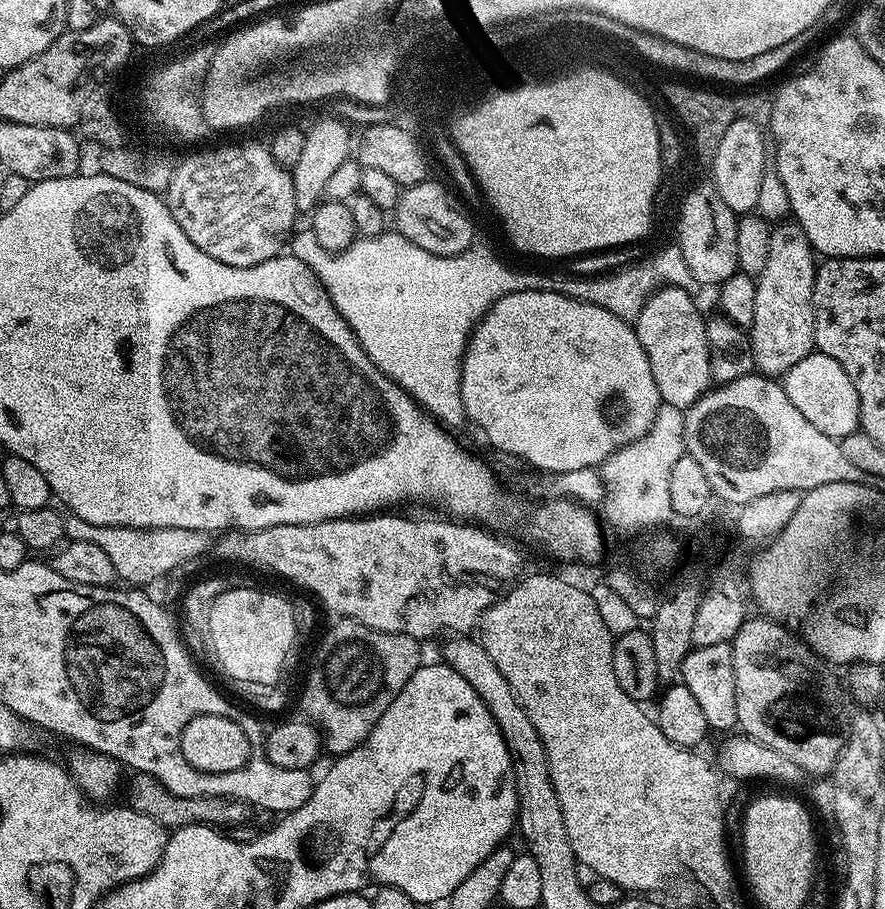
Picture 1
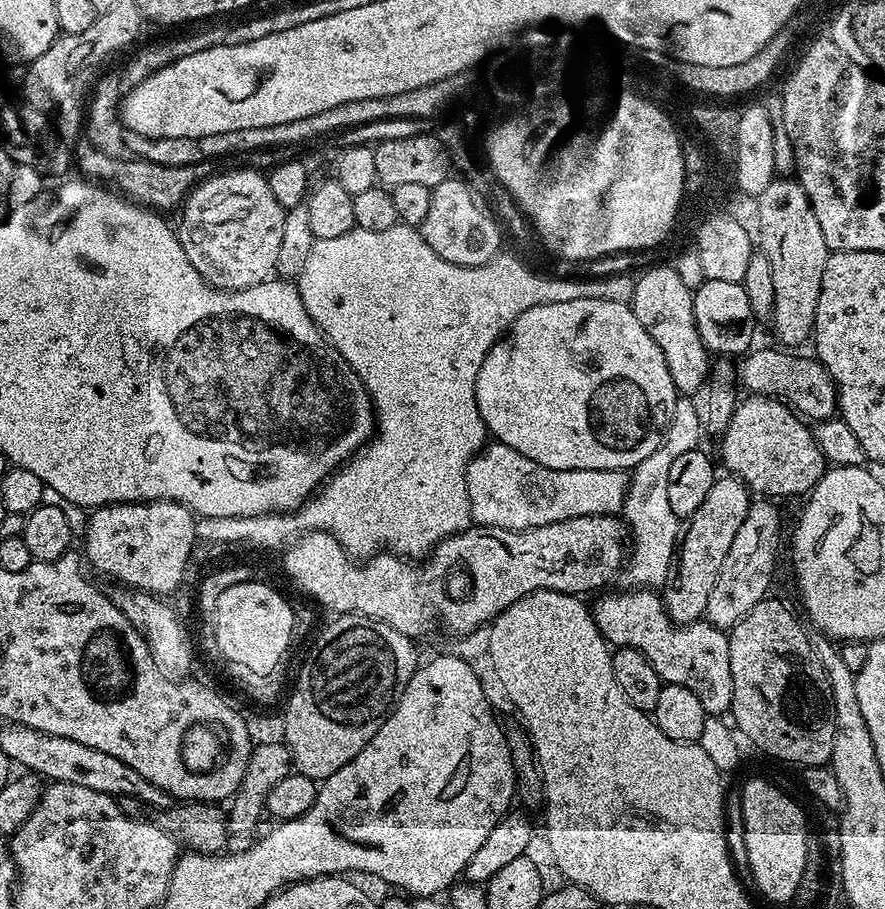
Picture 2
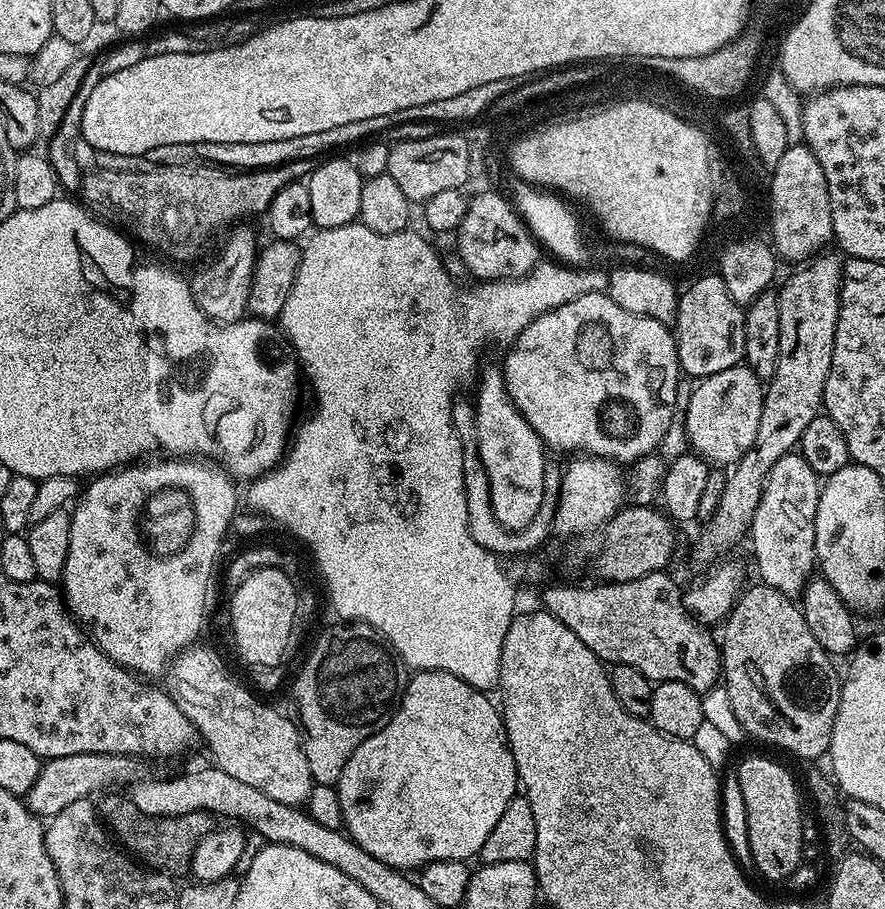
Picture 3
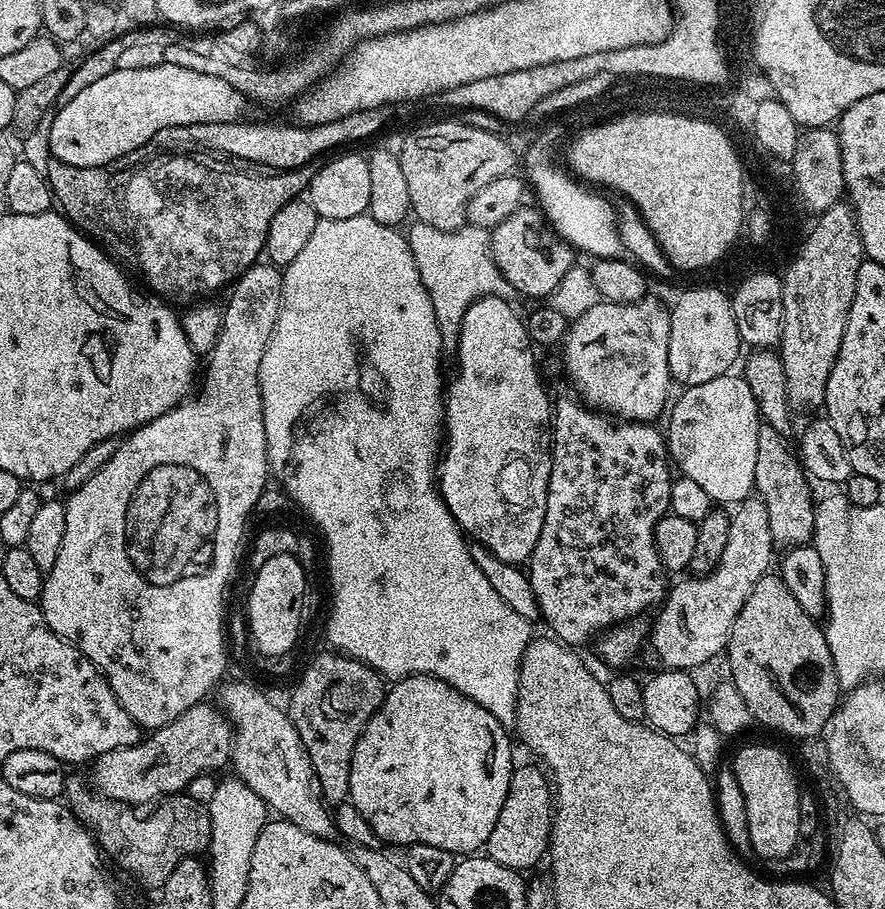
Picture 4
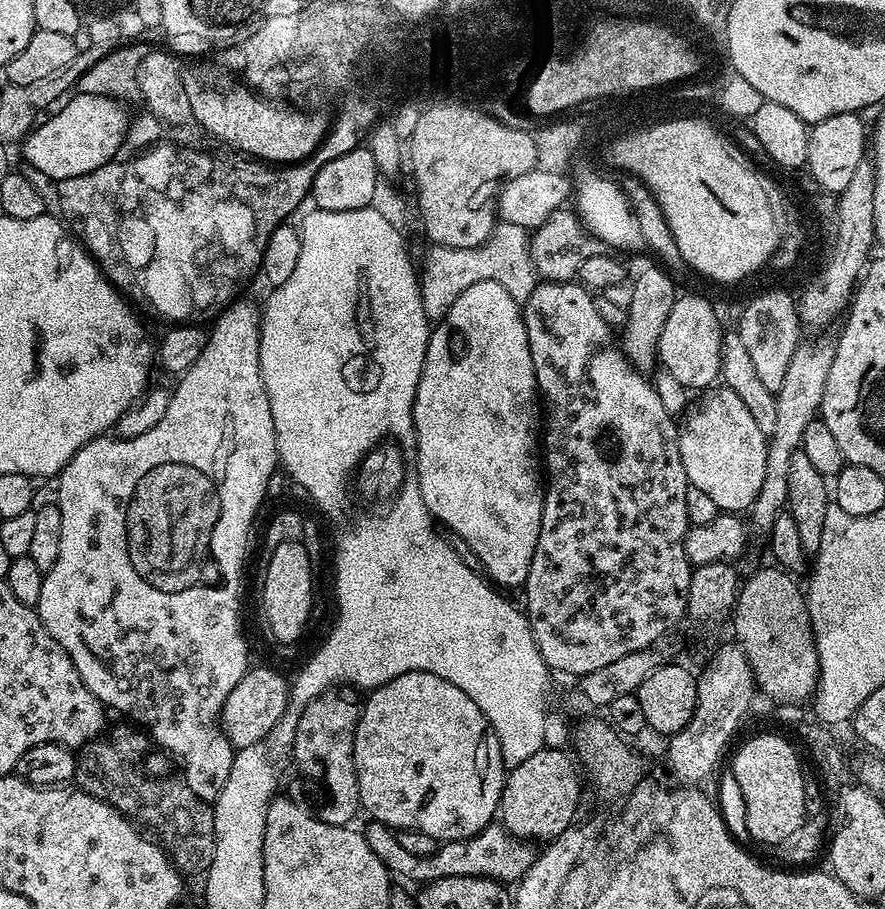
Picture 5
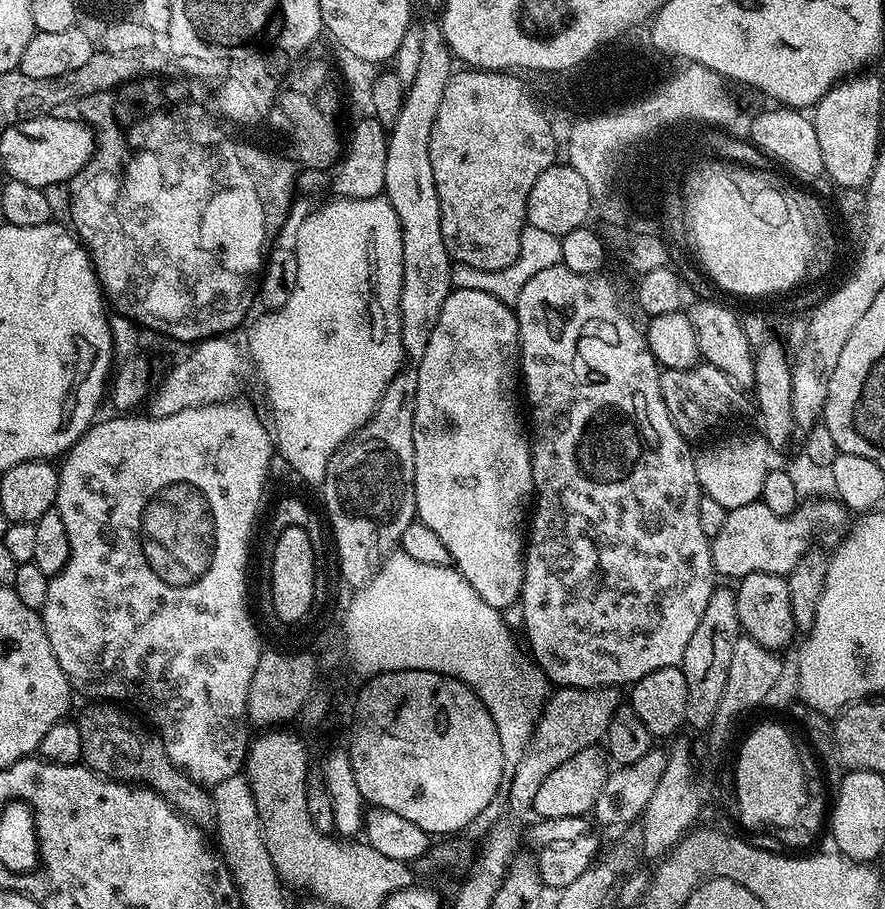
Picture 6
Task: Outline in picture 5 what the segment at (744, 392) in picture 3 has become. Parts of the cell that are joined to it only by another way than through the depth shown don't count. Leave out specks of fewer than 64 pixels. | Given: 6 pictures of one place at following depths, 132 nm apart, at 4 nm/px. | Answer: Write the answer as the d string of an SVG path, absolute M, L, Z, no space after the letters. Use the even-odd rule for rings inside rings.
M723 386L705 391L704 396L678 424L678 454L682 454L682 466L686 466L686 478L691 487L703 490L714 501L717 510L724 514L744 514L751 509L754 498L762 490L762 478L766 478L766 454L768 441L758 430L758 422L746 407L746 402Z

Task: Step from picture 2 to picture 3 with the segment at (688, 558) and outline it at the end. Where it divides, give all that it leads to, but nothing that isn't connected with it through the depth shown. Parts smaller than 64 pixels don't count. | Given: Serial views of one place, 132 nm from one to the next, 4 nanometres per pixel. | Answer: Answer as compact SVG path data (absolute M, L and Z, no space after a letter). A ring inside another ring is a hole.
M824 250L793 268L796 269L789 274L788 281L778 288L778 366L774 378L767 381L764 399L758 405L750 450L746 450L727 473L728 481L717 509L700 532L696 560L703 566L717 563L728 554L723 552L730 551L743 536L745 539L749 535L754 510L758 510L758 502L762 502L762 490L774 462L799 445L802 430L806 430L806 426L810 426L822 412L824 387L830 374L830 358L834 354L834 330L838 326L844 265L835 251Z

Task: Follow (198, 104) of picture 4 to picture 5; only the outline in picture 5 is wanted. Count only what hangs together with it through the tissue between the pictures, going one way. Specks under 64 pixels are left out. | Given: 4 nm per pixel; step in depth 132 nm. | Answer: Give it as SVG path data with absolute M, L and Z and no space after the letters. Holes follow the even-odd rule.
M76 96L76 104L65 99L28 133L22 144L24 156L42 175L49 176L52 182L93 172L98 170L98 166L117 159L119 152L116 151L126 143L129 135L129 131L124 129L124 122L122 106L108 104L107 98Z

